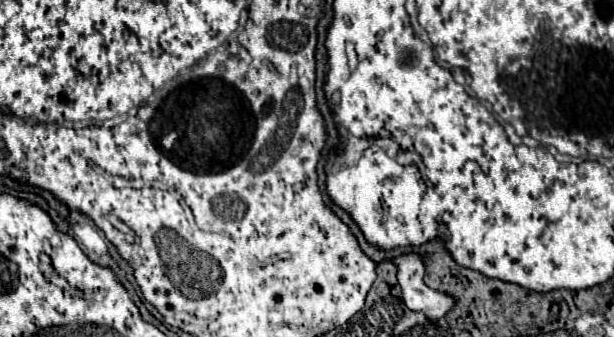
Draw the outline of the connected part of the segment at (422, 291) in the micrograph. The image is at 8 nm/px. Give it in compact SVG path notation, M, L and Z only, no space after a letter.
M408 252L398 258L392 258L392 264L398 268L402 302L408 309L422 312L428 319L434 321L446 316L454 308L456 304L454 296L428 288L422 282L424 262L416 252Z

